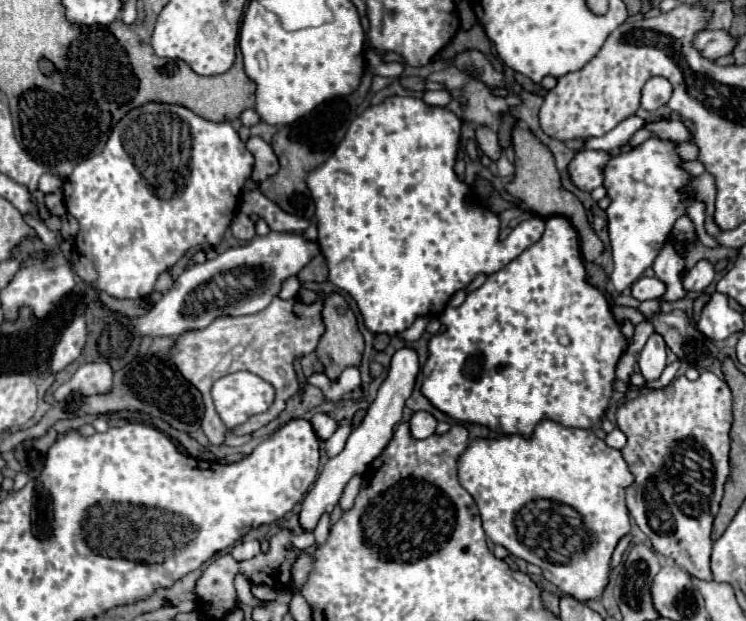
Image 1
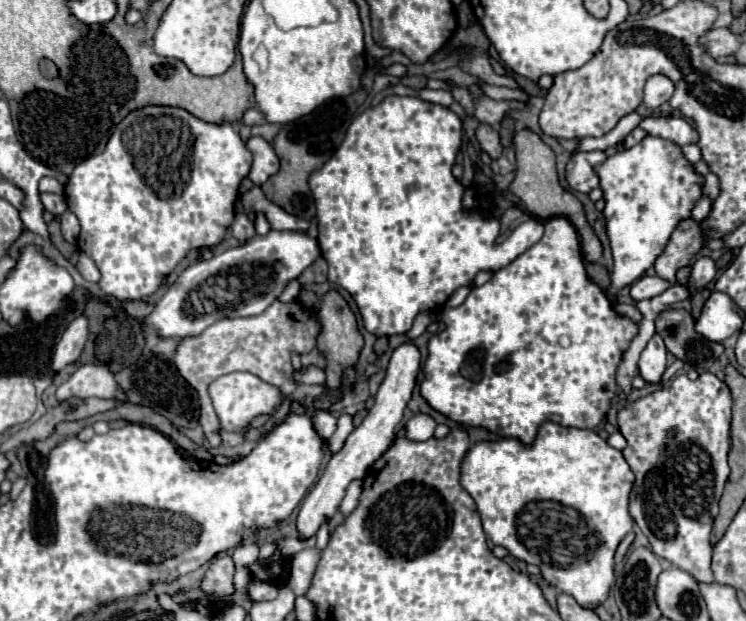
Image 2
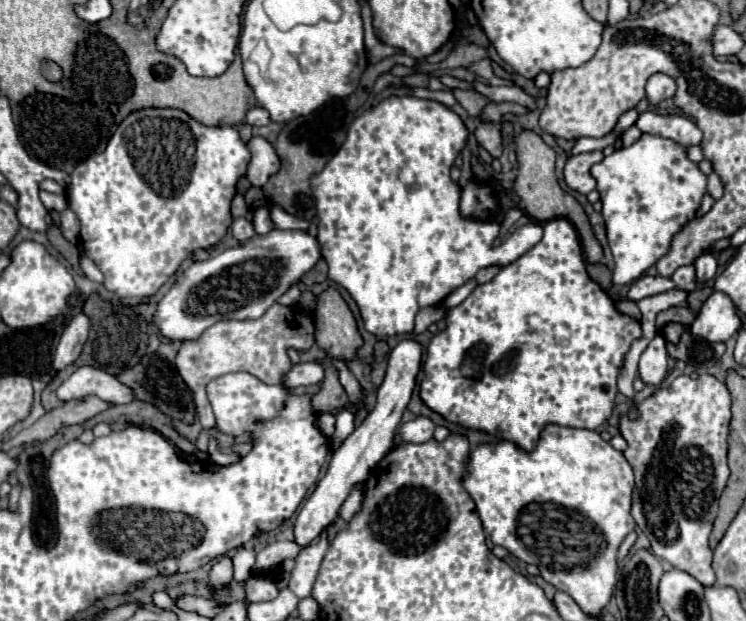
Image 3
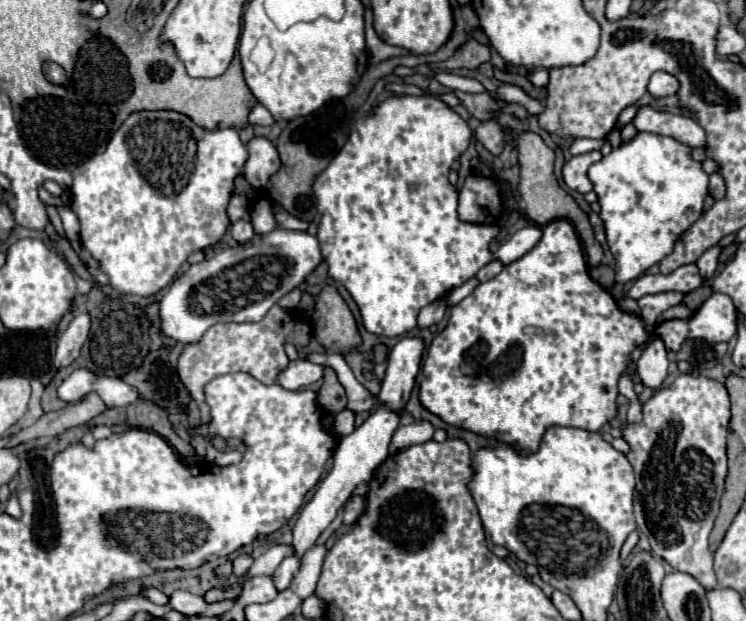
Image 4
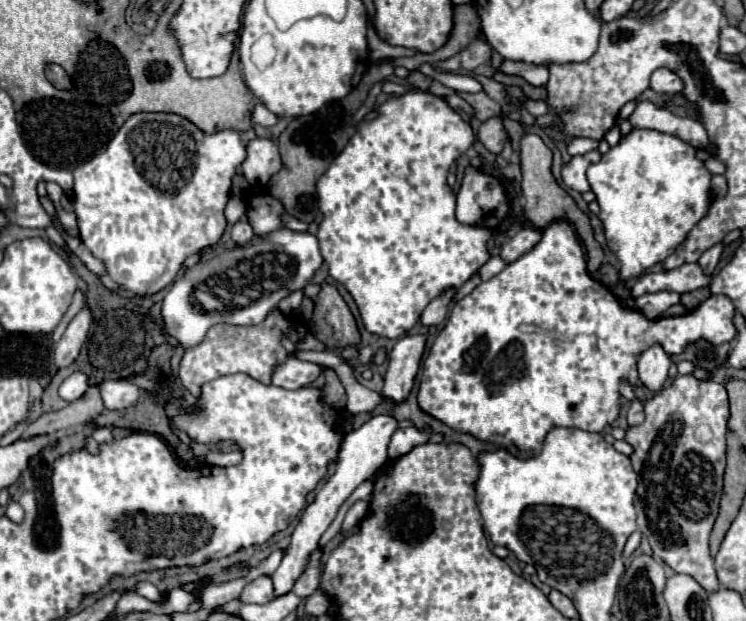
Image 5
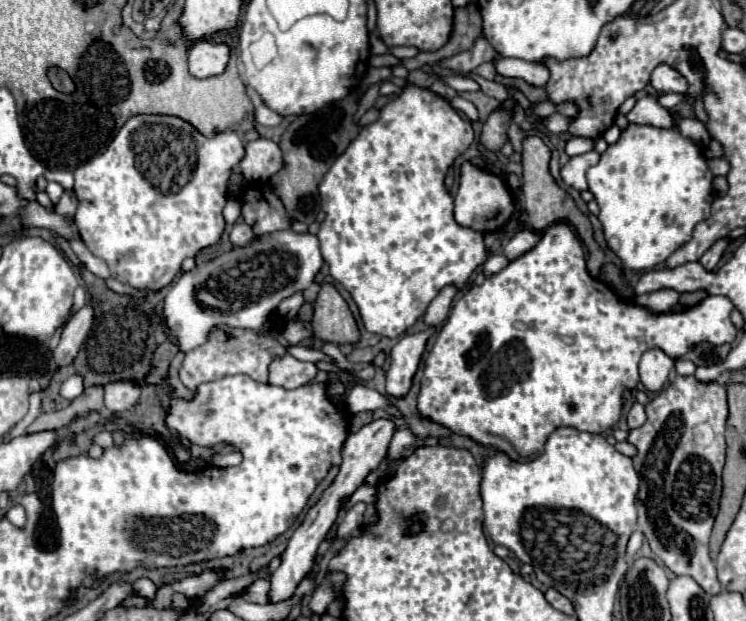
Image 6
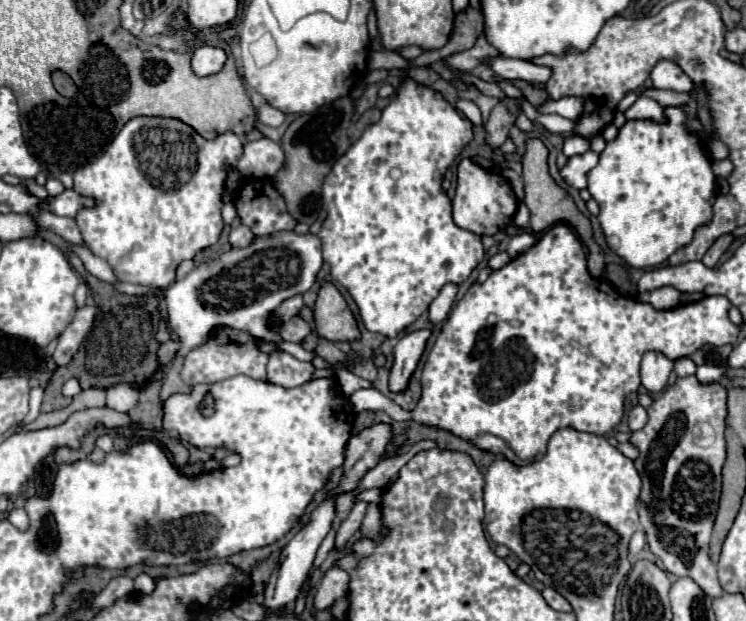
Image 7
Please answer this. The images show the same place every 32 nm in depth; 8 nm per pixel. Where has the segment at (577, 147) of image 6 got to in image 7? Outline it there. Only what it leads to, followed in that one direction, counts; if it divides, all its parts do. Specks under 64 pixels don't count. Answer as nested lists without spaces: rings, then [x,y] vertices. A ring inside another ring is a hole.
[[[572,134],[572,136],[568,136],[568,138],[564,140],[562,152],[570,158],[570,156],[576,156],[576,154],[584,154],[588,148],[590,148],[590,144],[588,144],[586,138],[582,138],[582,136],[578,136],[578,134]]]

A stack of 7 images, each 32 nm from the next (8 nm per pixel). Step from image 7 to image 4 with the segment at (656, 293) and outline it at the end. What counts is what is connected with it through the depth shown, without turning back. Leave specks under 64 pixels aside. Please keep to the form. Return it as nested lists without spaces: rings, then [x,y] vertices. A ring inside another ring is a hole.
[[[660,292],[660,294],[648,294],[648,296],[642,296],[638,300],[638,306],[640,306],[640,314],[646,322],[648,328],[652,328],[658,320],[658,316],[668,310],[670,306],[676,306],[682,302],[682,294],[680,292]]]

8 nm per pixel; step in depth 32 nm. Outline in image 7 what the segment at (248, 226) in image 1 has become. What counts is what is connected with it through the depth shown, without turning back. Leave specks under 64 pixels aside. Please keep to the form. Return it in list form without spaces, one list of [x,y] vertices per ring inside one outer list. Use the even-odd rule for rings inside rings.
[[[236,226],[232,232],[230,232],[230,246],[232,248],[246,248],[252,240],[254,240],[254,234],[250,232],[250,228],[246,228],[246,226]]]

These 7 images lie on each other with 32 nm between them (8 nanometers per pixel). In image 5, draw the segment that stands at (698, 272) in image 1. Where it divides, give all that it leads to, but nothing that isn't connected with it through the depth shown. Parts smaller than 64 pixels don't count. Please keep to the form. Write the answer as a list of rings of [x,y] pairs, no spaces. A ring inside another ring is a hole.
[[[718,242],[718,244],[714,244],[712,248],[708,248],[708,250],[700,256],[698,264],[702,266],[702,270],[704,270],[706,274],[712,274],[712,272],[714,272],[714,268],[716,268],[716,264],[718,264],[718,260],[720,260],[722,250],[724,250],[724,244]]]

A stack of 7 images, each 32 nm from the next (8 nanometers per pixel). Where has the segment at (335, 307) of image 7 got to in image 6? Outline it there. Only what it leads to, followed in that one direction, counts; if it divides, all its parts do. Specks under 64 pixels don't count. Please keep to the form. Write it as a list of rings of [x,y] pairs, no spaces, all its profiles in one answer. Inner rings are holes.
[[[322,284],[318,292],[312,330],[316,338],[332,344],[354,344],[360,340],[360,330],[352,312],[332,284]]]

